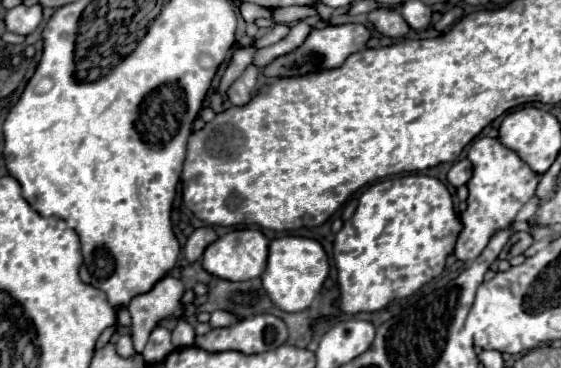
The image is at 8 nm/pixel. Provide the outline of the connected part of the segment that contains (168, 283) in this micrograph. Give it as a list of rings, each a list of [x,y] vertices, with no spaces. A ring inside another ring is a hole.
[[[164,276],[152,286],[152,290],[134,296],[130,300],[128,310],[132,314],[132,342],[136,352],[144,350],[148,342],[148,334],[152,332],[158,320],[182,314],[182,306],[180,306],[182,292],[184,286],[178,278]]]

